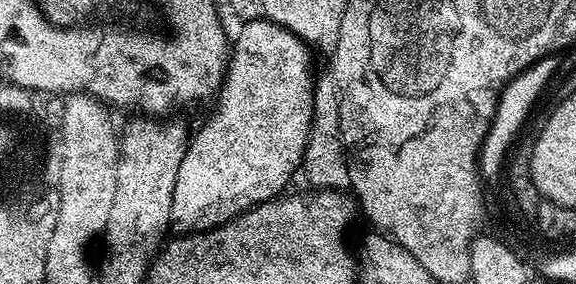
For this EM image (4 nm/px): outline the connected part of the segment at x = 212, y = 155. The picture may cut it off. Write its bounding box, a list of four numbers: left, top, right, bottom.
[169,19,317,236]

